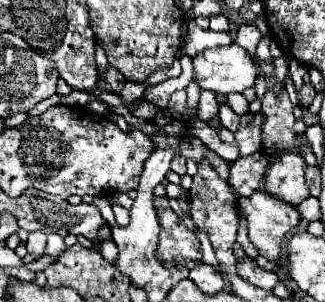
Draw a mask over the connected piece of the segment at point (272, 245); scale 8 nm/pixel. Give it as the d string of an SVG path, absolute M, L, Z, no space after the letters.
M254 192L250 198L240 198L238 204L248 218L250 242L264 258L278 260L284 236L300 222L298 210L262 192Z

